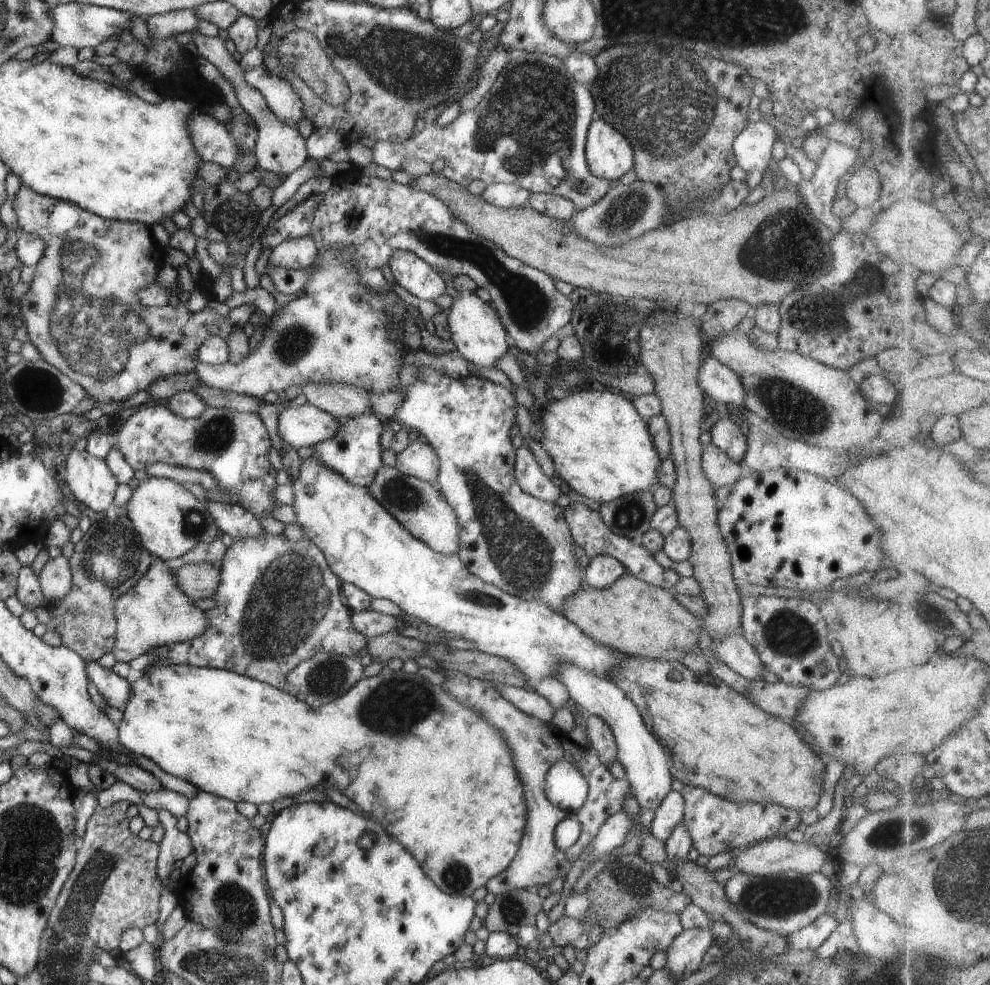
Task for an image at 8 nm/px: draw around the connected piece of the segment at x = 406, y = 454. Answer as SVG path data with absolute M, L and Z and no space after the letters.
M413 441L395 456L393 466L400 474L432 483L437 477L437 456L428 444Z

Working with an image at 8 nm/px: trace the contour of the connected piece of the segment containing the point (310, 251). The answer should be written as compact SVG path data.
M287 238L274 249L273 260L277 268L297 270L308 266L315 254L316 248L311 238Z

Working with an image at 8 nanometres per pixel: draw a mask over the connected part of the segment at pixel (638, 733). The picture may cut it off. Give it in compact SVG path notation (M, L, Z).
M561 664L557 668L555 679L559 681L569 693L571 705L581 706L589 715L601 718L613 734L617 746L617 761L625 770L625 780L631 786L632 797L637 801L641 811L652 811L661 804L661 800L671 791L671 774L669 762L661 744L647 731L645 722L637 706L625 696L625 692L615 686L613 682L597 678L577 666Z

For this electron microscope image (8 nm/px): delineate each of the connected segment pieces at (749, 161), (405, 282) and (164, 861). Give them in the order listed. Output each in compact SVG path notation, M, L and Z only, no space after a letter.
M765 120L748 122L733 140L736 166L741 167L747 175L747 192L759 185L766 168L770 166L772 147L776 140L774 128Z
M393 250L388 265L394 282L411 296L435 302L438 296L445 294L444 276L432 270L413 252Z
M157 810L157 817L163 827L163 838L159 842L159 853L156 861L156 874L163 886L172 893L175 890L176 882L169 884L167 878L173 870L173 865L177 860L181 860L192 852L192 845L187 834L182 834L177 830L177 819L167 810Z

